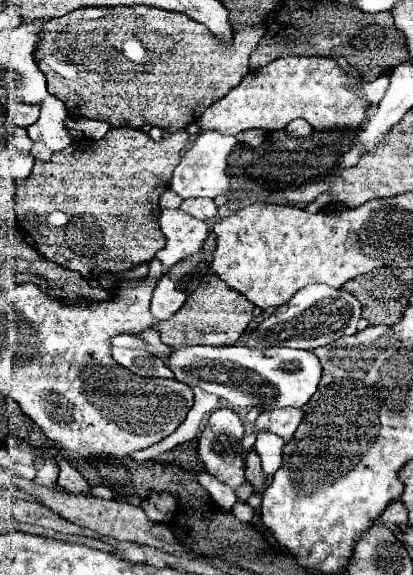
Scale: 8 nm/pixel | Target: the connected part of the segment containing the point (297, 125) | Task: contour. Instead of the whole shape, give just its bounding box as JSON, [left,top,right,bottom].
[285,120,313,136]

